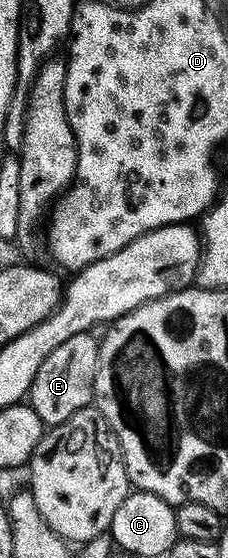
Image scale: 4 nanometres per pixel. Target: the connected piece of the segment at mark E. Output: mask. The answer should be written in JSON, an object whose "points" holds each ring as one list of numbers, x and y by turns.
{"points":[[89,332,70,336,63,340,63,344,59,344,59,348,55,348,55,352,51,352,51,356,47,356,47,360,43,360,43,364,39,364,39,372,35,372,27,402,35,408,35,412,39,412,46,427,66,422,72,414,94,401,93,385,101,347,98,339,93,339,93,336]]}

